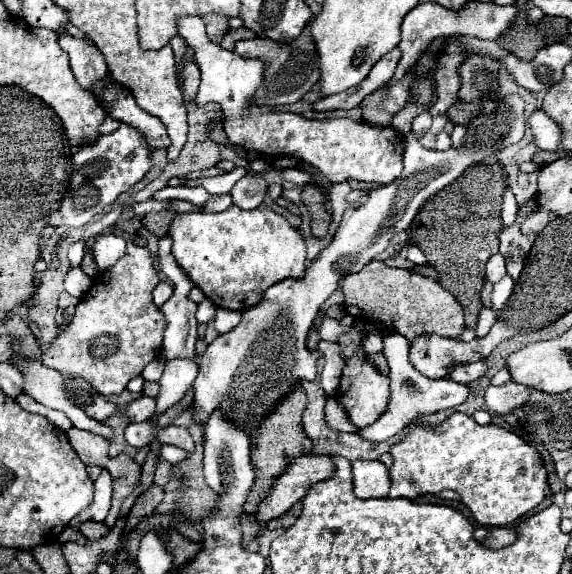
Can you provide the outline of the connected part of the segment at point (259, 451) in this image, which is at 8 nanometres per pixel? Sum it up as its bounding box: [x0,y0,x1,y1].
[244,385,312,513]

